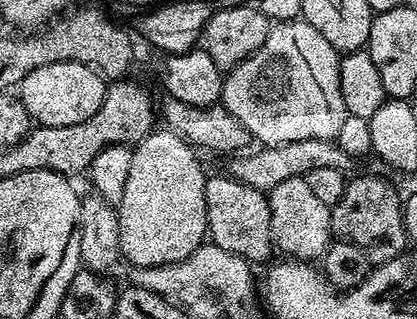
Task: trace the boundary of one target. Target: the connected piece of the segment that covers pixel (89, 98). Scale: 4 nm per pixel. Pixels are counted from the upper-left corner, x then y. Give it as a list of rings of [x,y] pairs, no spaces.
[[[82,62],[50,63],[30,71],[18,86],[18,96],[37,126],[70,127],[82,123],[102,107],[106,81],[95,68]]]

